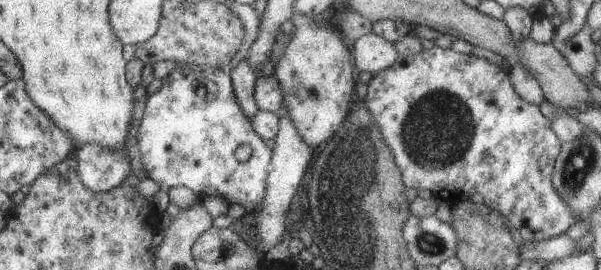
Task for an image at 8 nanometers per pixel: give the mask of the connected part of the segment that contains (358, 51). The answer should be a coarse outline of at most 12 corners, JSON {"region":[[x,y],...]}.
{"region":[[374,32],[356,40],[357,72],[372,74],[400,57],[393,43]]}

